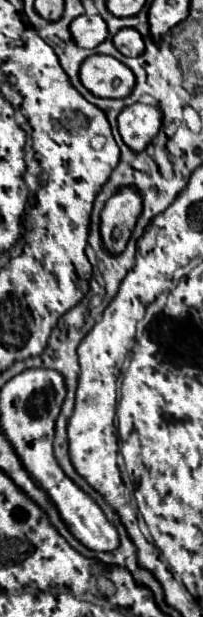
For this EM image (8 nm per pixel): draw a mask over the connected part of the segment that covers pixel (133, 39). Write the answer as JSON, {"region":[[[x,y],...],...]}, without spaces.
{"region":[[[121,29],[115,37],[113,37],[113,45],[117,47],[119,53],[123,53],[125,57],[137,57],[143,53],[145,45],[141,35],[135,29]]]}

